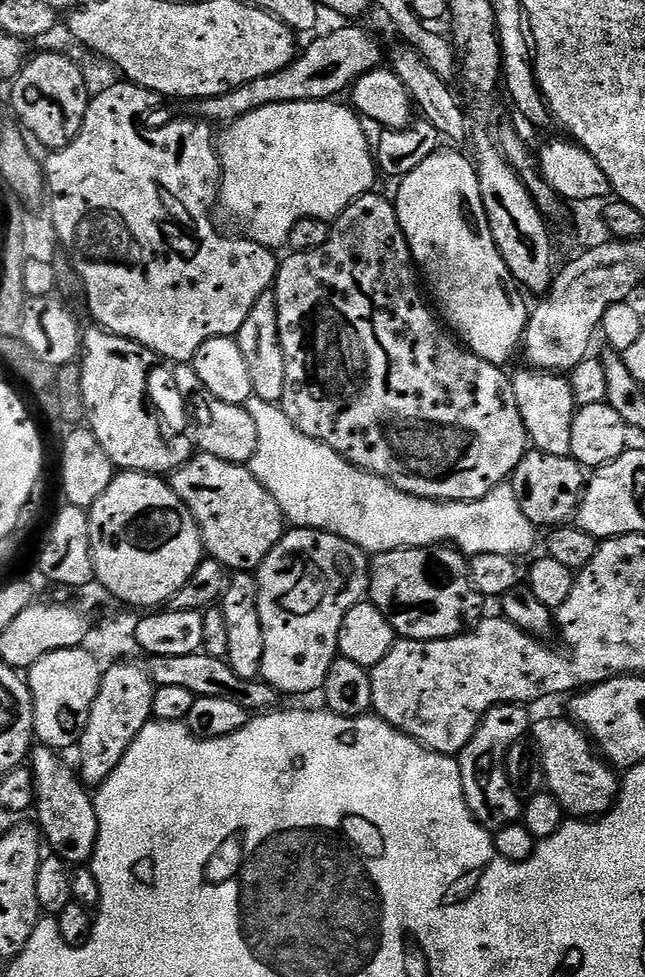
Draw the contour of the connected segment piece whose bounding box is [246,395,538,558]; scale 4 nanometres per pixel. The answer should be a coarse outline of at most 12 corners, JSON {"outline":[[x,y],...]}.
{"outline":[[252,395],[250,461],[289,525],[369,554],[521,558],[511,483],[427,500],[355,468]]}

